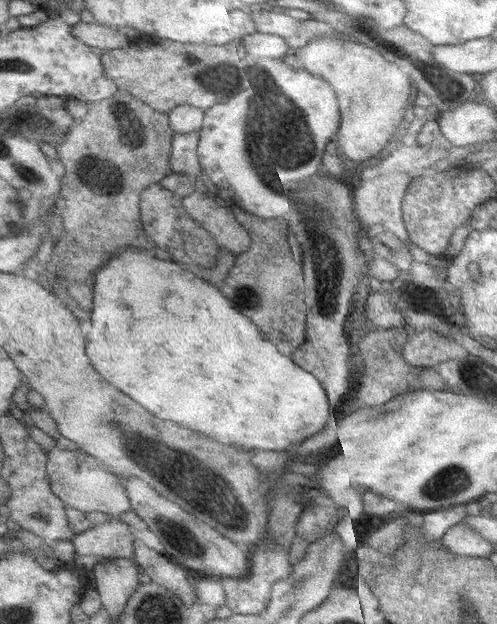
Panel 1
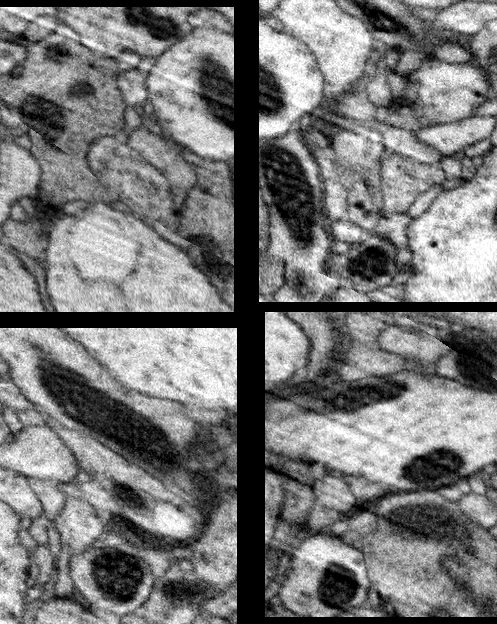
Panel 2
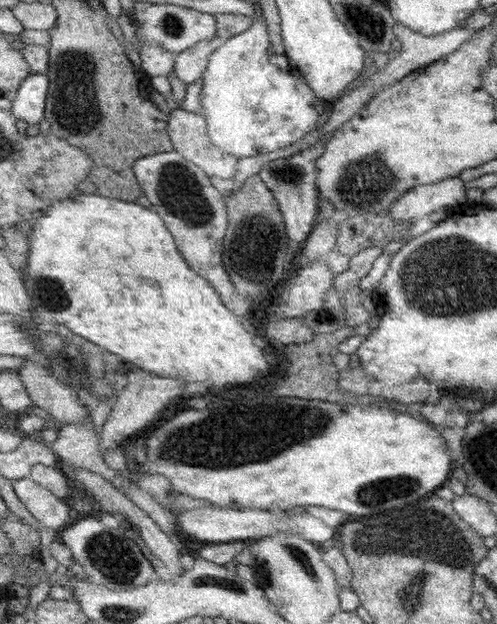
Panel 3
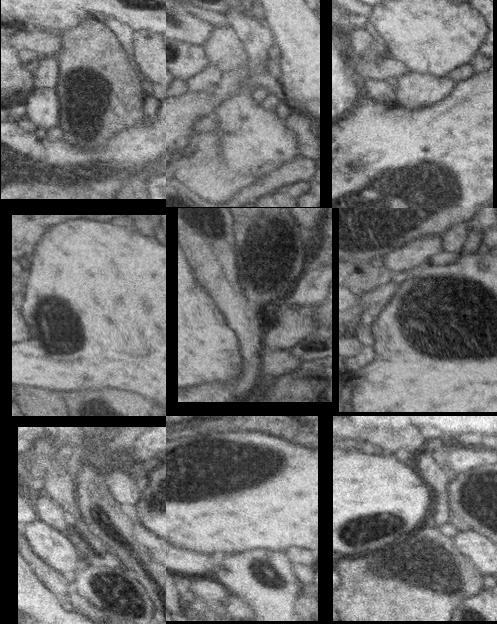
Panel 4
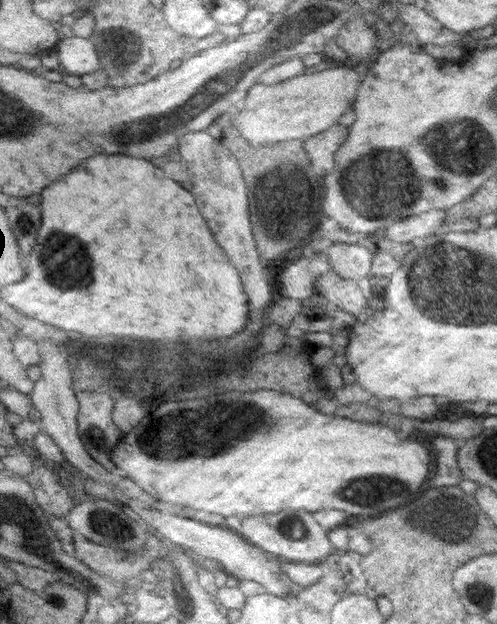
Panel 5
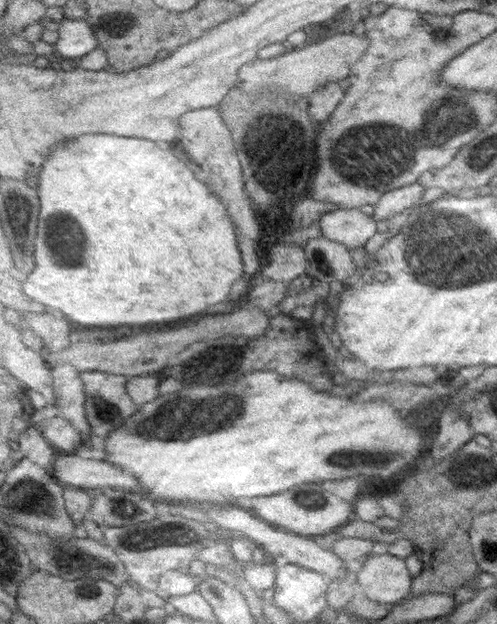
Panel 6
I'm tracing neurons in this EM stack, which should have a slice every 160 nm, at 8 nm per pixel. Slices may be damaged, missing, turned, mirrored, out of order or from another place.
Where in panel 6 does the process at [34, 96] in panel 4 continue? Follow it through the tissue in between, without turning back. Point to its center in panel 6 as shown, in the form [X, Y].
[77, 39]

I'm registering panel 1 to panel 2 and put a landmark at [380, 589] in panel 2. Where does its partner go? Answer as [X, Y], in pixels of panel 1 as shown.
[383, 612]

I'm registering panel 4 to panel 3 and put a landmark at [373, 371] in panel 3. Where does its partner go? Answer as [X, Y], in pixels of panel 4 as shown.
[378, 406]

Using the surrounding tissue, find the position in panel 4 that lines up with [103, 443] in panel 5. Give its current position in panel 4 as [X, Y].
[100, 504]

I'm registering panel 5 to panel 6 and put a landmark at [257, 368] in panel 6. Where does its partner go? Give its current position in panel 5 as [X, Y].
[245, 393]

